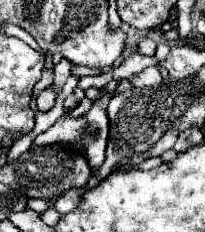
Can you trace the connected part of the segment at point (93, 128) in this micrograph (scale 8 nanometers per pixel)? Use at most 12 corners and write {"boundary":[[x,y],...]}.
{"boundary":[[111,93],[65,113],[31,147],[69,143],[91,171],[105,161]]}

